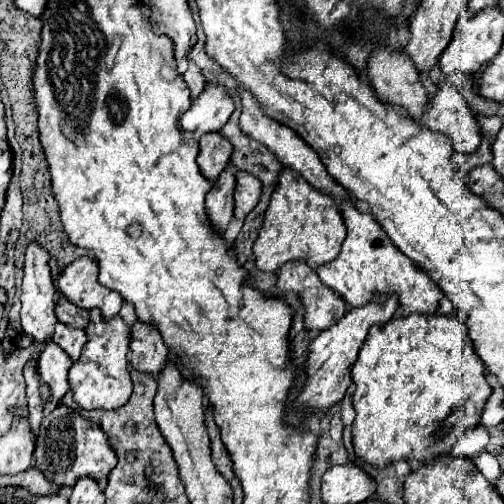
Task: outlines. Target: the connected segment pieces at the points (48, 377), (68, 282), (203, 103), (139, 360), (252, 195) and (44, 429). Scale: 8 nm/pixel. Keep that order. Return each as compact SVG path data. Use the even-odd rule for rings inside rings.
M54 342L48 344L40 352L40 378L52 388L52 402L58 402L68 392L68 370L72 366L72 358Z
M82 256L70 262L58 272L58 276L52 282L62 296L72 300L72 304L84 310L100 308L104 322L116 318L120 312L122 296L104 288L98 282L98 262L90 256Z
M206 86L204 92L182 114L180 128L192 132L196 138L208 132L220 132L234 112L234 104L222 86Z
M136 320L130 334L130 364L140 372L160 372L168 358L168 348L154 324Z
M236 172L236 190L234 190L234 216L244 220L246 214L258 204L262 190L262 182L248 174L248 172Z
M56 406L44 416L40 432L36 436L34 456L34 468L38 468L48 478L48 482L56 484L58 488L72 488L84 476L90 476L94 480L106 478L116 466L116 454L110 450L102 428L96 422L84 420L68 406Z

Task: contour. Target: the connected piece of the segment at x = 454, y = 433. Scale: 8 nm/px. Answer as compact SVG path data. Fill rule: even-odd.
M438 314L396 316L384 326L372 326L352 368L352 382L356 386L352 394L356 410L352 422L354 452L376 468L386 468L396 460L432 462L450 454L460 436L468 428L480 424L480 416L492 394L484 378L484 364L468 340L466 326L458 318Z

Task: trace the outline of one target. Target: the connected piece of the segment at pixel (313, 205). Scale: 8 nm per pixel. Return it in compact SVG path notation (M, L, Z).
M284 170L266 210L264 226L260 228L254 244L256 268L268 274L278 274L282 264L298 260L316 270L338 256L344 236L346 228L340 210L334 206L334 200L312 188L298 172Z

